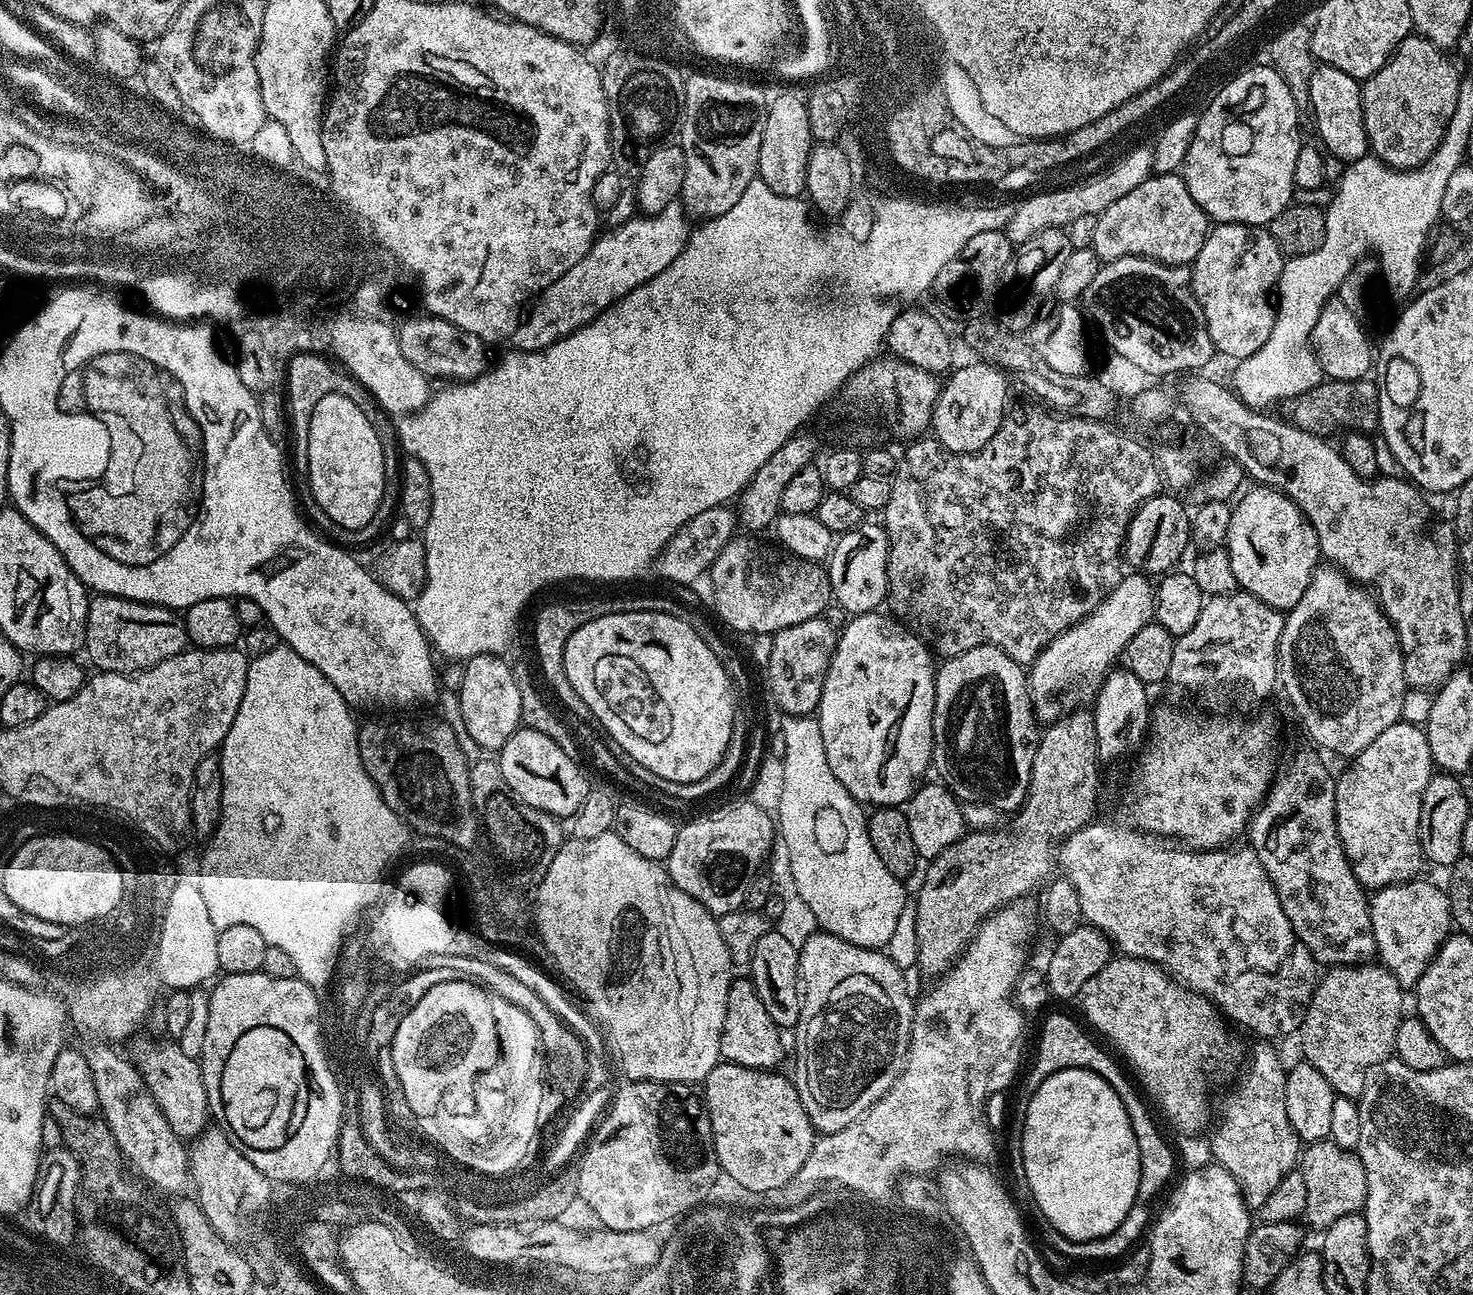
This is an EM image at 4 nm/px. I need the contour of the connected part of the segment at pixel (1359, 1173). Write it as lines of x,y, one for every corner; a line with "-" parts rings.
1332,1139
1311,1141
1301,1151
1298,1171
1306,1182
1306,1210
1303,1219
1308,1220
1309,1229
1323,1230
1334,1226
1338,1218
1346,1218
1346,1214
1363,1213
1368,1197
1366,1170
1355,1151
1343,1149

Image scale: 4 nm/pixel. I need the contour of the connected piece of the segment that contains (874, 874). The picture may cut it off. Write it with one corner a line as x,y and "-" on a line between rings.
789,715
785,720
788,720
782,727
786,738
783,760
785,786
778,809
778,834
786,840
790,850
790,870
793,871
795,890
810,906
823,931
854,946
883,949
893,937
906,901
906,895
900,889
901,877
890,874
890,870
882,866
882,858
878,858
878,854
874,854
874,846
870,846
865,809
849,794
846,786
834,778
834,770
830,770
830,762
826,762
826,746
822,746
819,719
815,715

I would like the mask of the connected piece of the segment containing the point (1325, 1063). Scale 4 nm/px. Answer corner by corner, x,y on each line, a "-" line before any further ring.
1379,962
1341,964
1319,977
1299,1034
1305,1061
1330,1082
1337,1096
1359,1098
1368,1089
1368,1071
1379,1069
1396,1051
1398,1026
1406,1015
1405,989

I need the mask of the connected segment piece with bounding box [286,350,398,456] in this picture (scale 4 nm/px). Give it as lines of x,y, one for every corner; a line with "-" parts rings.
316,350
304,352
298,354
297,357
290,357
286,361
286,367
288,367
288,372
286,368
286,384
288,380
286,403
288,415
296,412
296,428
304,428
304,424
310,424
310,414
314,414
314,406
318,406
318,402
322,402
322,398
326,398
326,394
342,394
342,398
350,398
350,402
354,402
354,406
367,411
378,436
384,436
382,452
388,452
388,456
392,456
393,450
398,447
398,432
394,424
391,424
393,421
390,419
389,413
385,412
375,398
350,373
345,372
341,365
327,355
324,357
319,354
320,352

